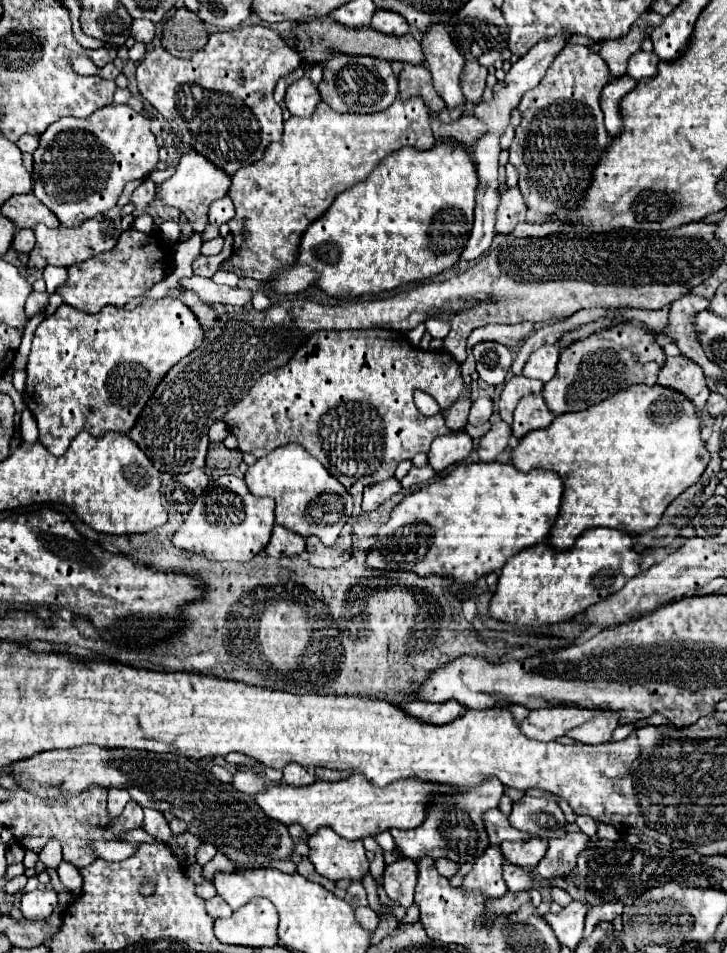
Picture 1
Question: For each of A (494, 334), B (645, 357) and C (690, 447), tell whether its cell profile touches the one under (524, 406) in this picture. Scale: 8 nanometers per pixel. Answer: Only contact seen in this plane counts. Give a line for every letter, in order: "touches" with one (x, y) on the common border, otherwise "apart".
A: apart
B: touches (547, 405)
C: touches (539, 428)

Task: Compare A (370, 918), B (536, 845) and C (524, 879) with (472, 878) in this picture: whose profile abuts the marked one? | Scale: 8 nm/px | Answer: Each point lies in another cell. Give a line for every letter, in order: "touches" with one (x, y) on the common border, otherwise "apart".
A: apart
B: touches (502, 853)
C: touches (503, 877)

